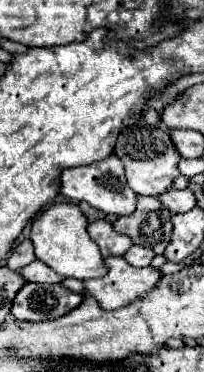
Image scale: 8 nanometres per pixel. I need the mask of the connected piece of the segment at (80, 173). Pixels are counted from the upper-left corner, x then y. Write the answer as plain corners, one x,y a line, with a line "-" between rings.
110,154
106,160
94,162
88,166
66,168
60,178
60,194
64,194
70,200
88,202
90,206
102,210
104,214
112,212
116,216
124,216
124,214
132,214
136,208
136,194
132,192
130,186
126,186
124,164
116,154

